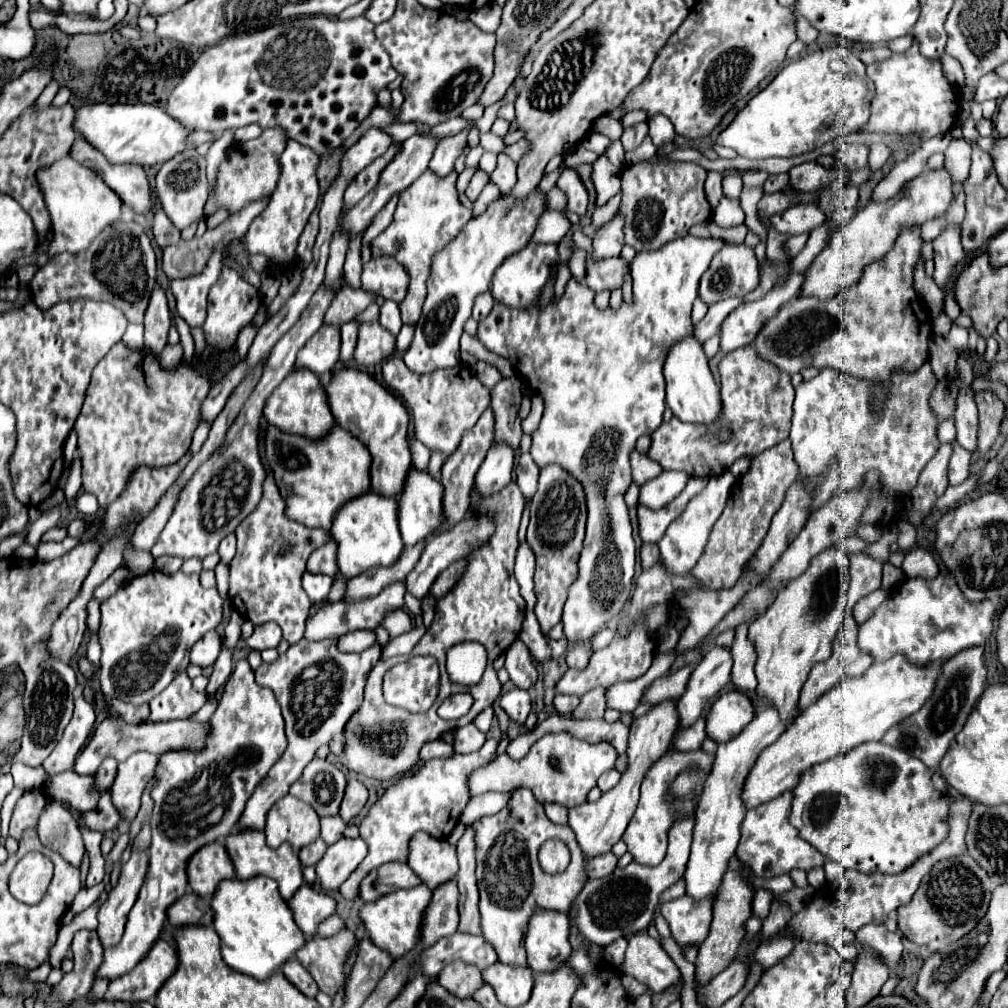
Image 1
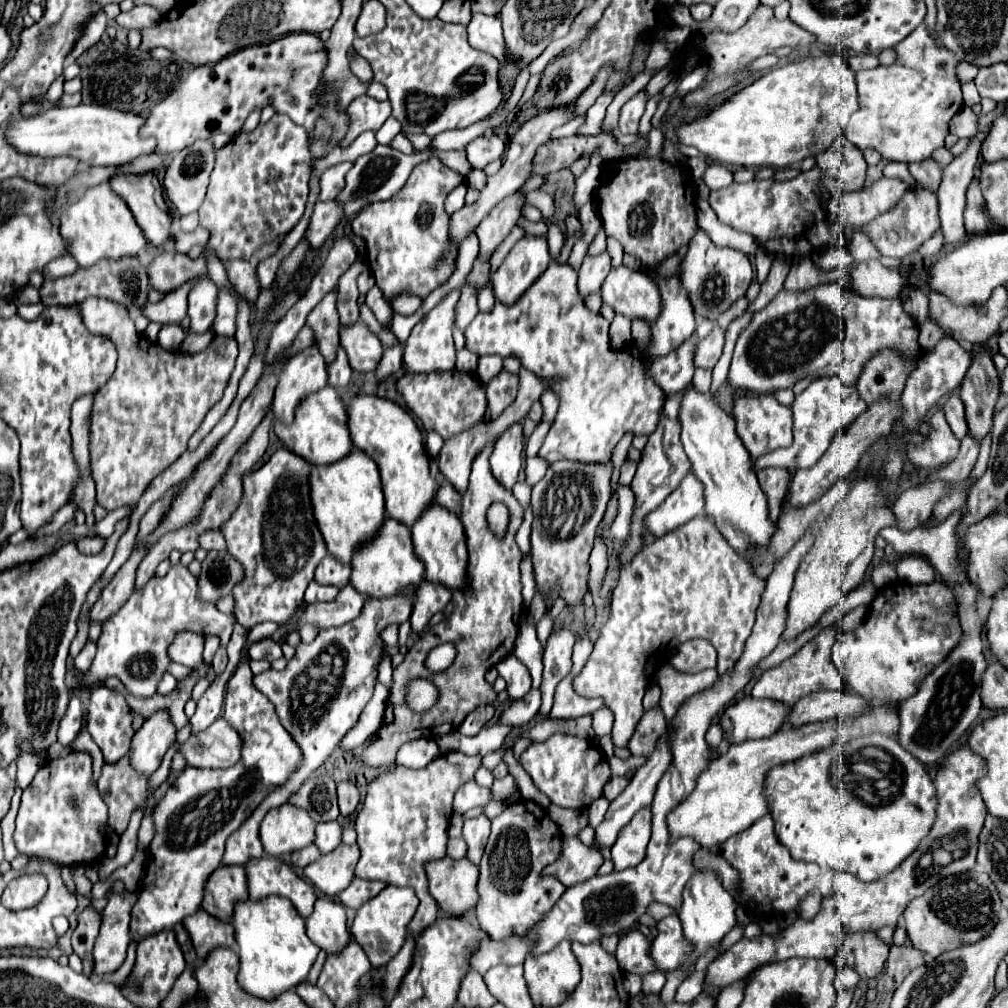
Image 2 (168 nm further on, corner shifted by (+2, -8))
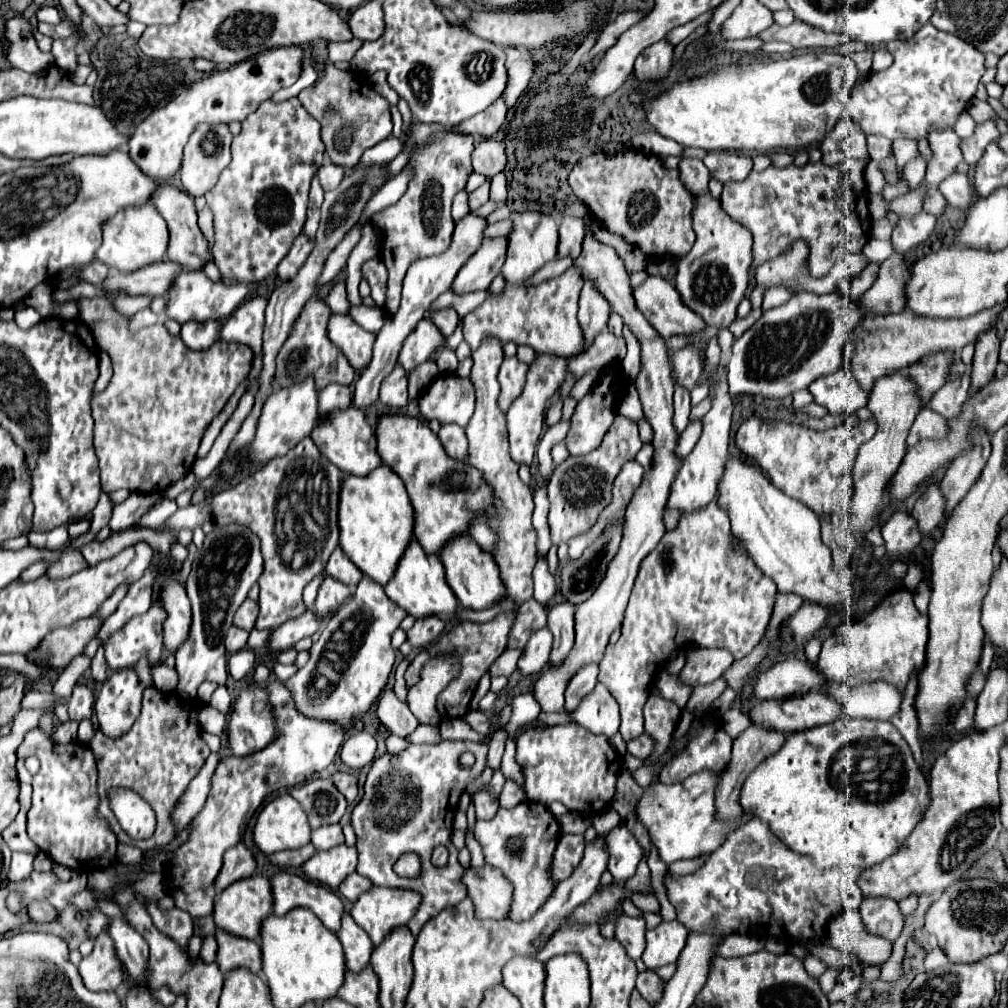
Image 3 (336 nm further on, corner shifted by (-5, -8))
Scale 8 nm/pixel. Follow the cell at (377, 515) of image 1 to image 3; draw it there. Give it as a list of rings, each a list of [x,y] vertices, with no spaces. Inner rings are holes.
[[[412,541],[406,549],[404,557],[398,563],[398,571],[394,577],[384,585],[386,595],[408,611],[408,615],[422,619],[422,617],[440,617],[442,621],[450,623],[458,613],[458,599],[446,583],[446,571],[438,555],[426,555],[418,541]]]

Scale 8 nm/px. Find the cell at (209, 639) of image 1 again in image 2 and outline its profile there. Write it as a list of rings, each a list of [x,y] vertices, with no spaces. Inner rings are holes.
[[[179,633],[169,647],[169,655],[175,663],[181,663],[189,669],[199,667],[203,661],[203,639],[195,633]]]

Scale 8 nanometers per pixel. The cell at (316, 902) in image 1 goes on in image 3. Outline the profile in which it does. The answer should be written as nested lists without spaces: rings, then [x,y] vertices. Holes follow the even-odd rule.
[[[350,913],[342,917],[342,927],[336,933],[344,953],[346,953],[346,965],[350,971],[362,971],[370,965],[370,955],[374,951],[374,945],[370,943],[370,937],[362,927],[354,923]]]

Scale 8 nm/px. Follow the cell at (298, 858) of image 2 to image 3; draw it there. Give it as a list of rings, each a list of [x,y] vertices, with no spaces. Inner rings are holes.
[[[308,843],[308,845],[300,847],[300,849],[278,851],[278,853],[270,855],[268,861],[270,861],[272,865],[280,865],[280,867],[288,867],[288,869],[296,869],[296,867],[300,867],[302,863],[306,863],[306,859],[310,859],[314,853],[316,853],[314,845]]]

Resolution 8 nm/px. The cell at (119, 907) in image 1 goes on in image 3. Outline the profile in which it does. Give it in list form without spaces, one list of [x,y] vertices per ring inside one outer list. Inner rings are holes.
[[[106,933],[96,937],[94,951],[82,959],[78,971],[90,991],[118,989],[122,983],[122,969],[114,951],[114,941]]]

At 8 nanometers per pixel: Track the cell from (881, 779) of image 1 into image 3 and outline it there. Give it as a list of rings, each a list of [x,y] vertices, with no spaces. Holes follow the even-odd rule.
[[[838,717],[834,723],[792,733],[778,753],[768,755],[746,777],[738,803],[762,819],[786,847],[812,857],[818,867],[874,867],[910,835],[930,803],[930,793],[908,743],[890,721]]]

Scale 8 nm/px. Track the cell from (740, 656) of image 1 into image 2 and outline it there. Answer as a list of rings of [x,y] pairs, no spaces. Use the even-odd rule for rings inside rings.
[[[705,517],[691,519],[689,523],[635,553],[631,565],[621,573],[619,585],[613,591],[611,617],[601,627],[599,639],[595,641],[595,649],[587,665],[573,679],[573,687],[579,695],[603,697],[607,707],[613,711],[615,725],[611,737],[615,747],[629,745],[637,723],[643,717],[645,709],[641,699],[653,671],[657,669],[657,649],[673,649],[693,637],[705,637],[717,651],[716,670],[722,675],[737,663],[739,655],[743,655],[745,641],[751,635],[751,627],[755,623],[755,609],[759,607],[763,587],[765,583],[753,575],[751,565],[747,561],[743,563],[743,559],[735,553],[733,547],[729,547],[717,527]]]

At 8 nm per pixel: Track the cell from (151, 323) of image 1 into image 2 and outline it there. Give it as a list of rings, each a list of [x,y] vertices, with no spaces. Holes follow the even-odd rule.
[[[163,325],[157,335],[159,347],[163,347],[167,351],[177,351],[183,339],[185,339],[185,333],[183,333],[181,325]]]

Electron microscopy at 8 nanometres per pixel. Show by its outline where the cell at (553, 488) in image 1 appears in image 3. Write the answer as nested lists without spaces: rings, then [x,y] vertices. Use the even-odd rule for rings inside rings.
[[[618,413],[618,419],[614,419],[610,431],[606,433],[606,439],[602,439],[602,445],[598,449],[582,457],[568,457],[564,463],[554,467],[550,485],[548,485],[548,499],[552,503],[548,523],[552,529],[554,545],[560,545],[560,541],[568,541],[578,533],[588,531],[596,523],[598,513],[612,499],[614,477],[622,469],[624,461],[630,461],[636,457],[640,447],[642,447],[642,441],[638,437],[638,425],[632,419]]]

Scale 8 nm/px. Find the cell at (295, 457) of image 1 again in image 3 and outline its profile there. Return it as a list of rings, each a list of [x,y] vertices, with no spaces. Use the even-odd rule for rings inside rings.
[[[380,465],[366,477],[348,475],[340,491],[338,527],[340,547],[350,561],[370,579],[386,585],[414,535],[414,507],[402,479],[386,465]]]

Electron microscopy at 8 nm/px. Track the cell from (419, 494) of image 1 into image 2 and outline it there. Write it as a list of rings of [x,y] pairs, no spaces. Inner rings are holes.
[[[433,501],[427,507],[427,511],[415,521],[411,533],[413,533],[411,539],[415,543],[415,555],[419,555],[419,559],[423,559],[423,567],[427,567],[427,579],[435,583],[445,583],[451,589],[463,587],[465,569],[467,569],[467,547],[459,517],[447,511],[437,501]]]

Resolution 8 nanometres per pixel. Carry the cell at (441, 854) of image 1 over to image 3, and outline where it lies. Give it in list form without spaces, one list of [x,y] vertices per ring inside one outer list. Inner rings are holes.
[[[484,865],[482,869],[468,869],[462,881],[468,887],[468,897],[476,907],[478,919],[508,917],[512,887],[502,871]]]

